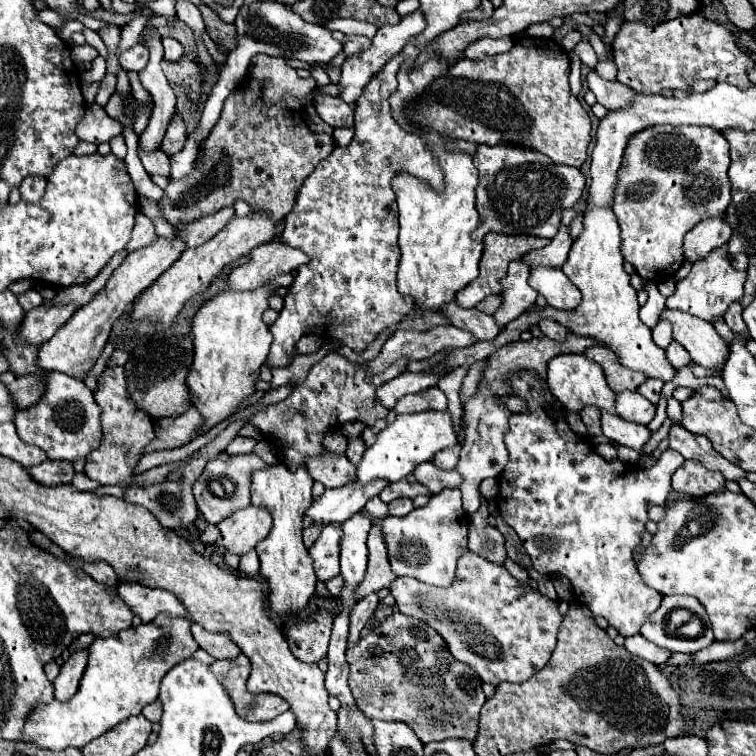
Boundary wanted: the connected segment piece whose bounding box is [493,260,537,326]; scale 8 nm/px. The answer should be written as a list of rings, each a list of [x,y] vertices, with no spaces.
[[[515,260],[509,264],[507,276],[501,280],[501,306],[493,314],[495,322],[499,326],[505,326],[507,322],[515,320],[523,312],[527,312],[537,298],[537,292],[527,284],[529,278],[529,266],[523,264],[521,260]]]

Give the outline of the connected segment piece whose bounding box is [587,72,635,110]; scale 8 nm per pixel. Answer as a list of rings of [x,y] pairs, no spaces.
[[[591,72],[587,76],[587,82],[589,82],[589,90],[595,94],[597,102],[603,104],[607,110],[625,108],[635,98],[633,88],[629,88],[629,86],[618,81],[609,84],[609,86],[604,86],[603,80],[595,72]]]

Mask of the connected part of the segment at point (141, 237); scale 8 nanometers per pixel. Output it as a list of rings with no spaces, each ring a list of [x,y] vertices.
[[[137,212],[137,214],[135,214],[133,238],[131,238],[131,242],[127,244],[127,250],[133,252],[133,250],[137,250],[137,248],[143,248],[143,246],[151,244],[155,238],[157,238],[157,232],[155,232],[155,228],[153,228],[153,222],[151,222],[145,214]]]

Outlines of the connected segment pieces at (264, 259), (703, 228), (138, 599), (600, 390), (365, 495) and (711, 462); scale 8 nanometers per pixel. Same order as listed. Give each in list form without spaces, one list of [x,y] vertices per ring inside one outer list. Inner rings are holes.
[[[281,242],[261,244],[251,252],[247,264],[237,266],[229,272],[227,284],[231,290],[255,290],[279,274],[287,274],[297,270],[301,264],[311,260],[303,250],[291,248]]]
[[[709,218],[699,222],[683,240],[683,256],[687,262],[697,262],[715,248],[723,246],[731,236],[731,228],[723,218]]]
[[[121,582],[117,586],[117,594],[131,608],[131,612],[141,618],[141,622],[151,622],[159,612],[187,618],[187,610],[183,608],[183,604],[167,590],[147,588],[137,582]]]
[[[583,354],[555,356],[547,366],[547,386],[549,386],[551,394],[569,412],[581,412],[585,406],[595,406],[605,412],[615,412],[615,392],[607,386],[601,366],[587,360]]]
[[[373,480],[371,484],[345,484],[341,488],[329,488],[325,494],[315,500],[307,516],[313,518],[315,524],[331,524],[345,522],[353,514],[357,514],[367,500],[377,496],[387,486],[387,480]]]
[[[673,426],[671,432],[669,432],[669,446],[673,450],[677,450],[683,458],[693,458],[693,460],[699,460],[707,470],[717,470],[725,476],[725,480],[741,480],[745,478],[745,472],[725,460],[719,452],[715,452],[715,448],[711,446],[711,442],[705,438],[705,436],[699,436],[699,434],[693,434],[689,430],[685,430],[683,426]]]

